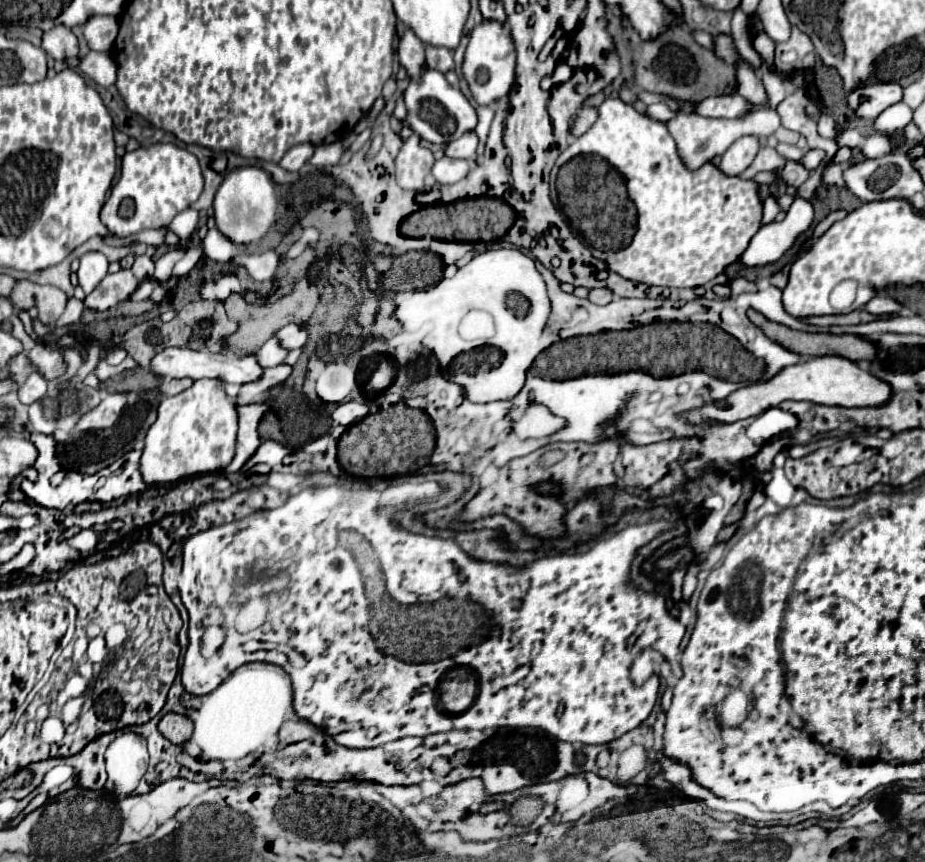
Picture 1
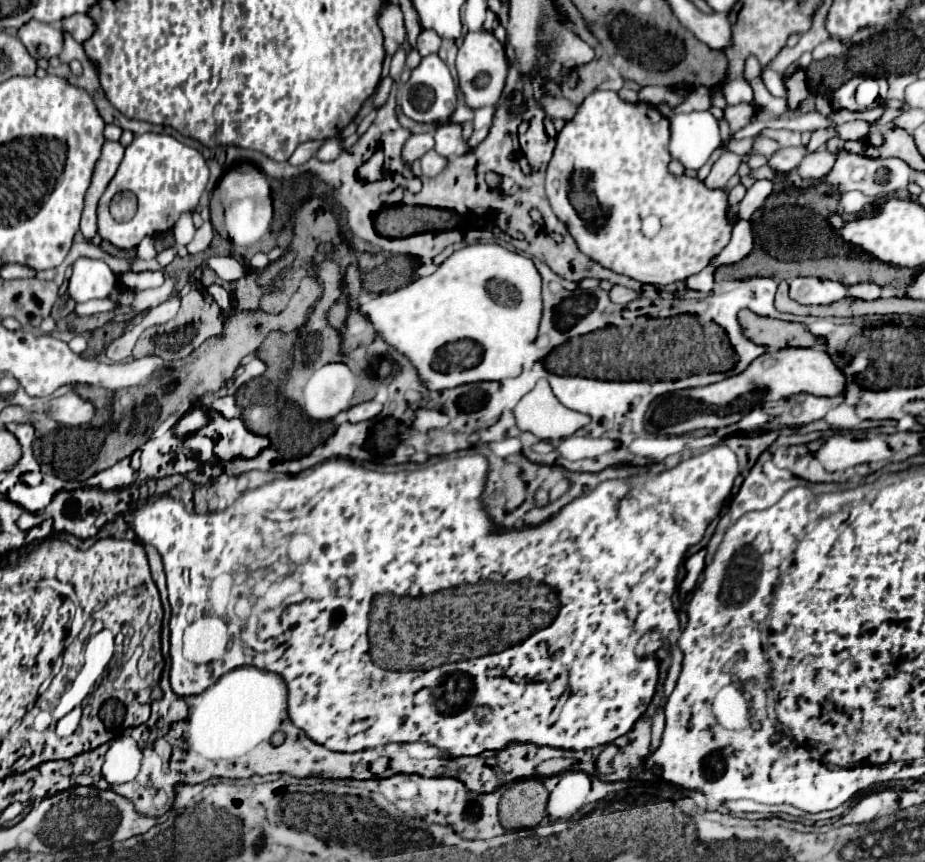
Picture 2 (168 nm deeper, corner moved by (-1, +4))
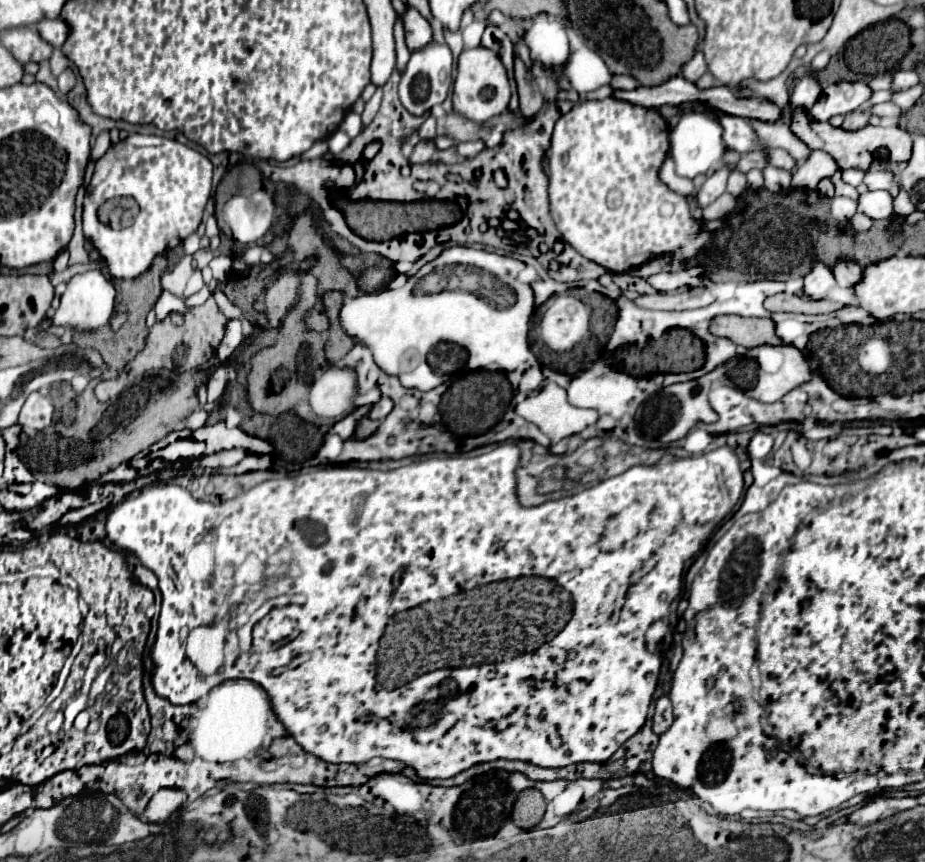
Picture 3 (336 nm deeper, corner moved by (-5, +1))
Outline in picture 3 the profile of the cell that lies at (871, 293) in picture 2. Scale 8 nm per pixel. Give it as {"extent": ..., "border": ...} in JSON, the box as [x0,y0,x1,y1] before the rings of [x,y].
{"extent":[832,258,862,290],"border":[[[838,258],[834,262],[832,274],[836,276],[838,286],[850,290],[850,286],[854,286],[854,282],[858,282],[858,270],[862,270],[862,266],[856,264],[854,260],[842,260],[842,258]]]}

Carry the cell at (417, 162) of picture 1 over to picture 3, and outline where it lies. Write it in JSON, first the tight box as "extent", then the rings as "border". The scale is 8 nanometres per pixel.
{"extent":[418,114,436,140],"border":[[[426,114],[426,118],[424,118],[418,134],[420,134],[422,140],[430,140],[430,138],[436,136],[436,122],[434,122],[434,116],[432,114]]]}

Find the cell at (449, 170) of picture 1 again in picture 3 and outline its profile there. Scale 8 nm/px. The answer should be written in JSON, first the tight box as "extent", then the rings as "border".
{"extent":[410,140,436,164],"border":[[[420,140],[416,146],[414,146],[414,150],[412,150],[412,154],[410,154],[410,162],[412,164],[424,164],[424,162],[430,162],[432,158],[434,158],[434,150],[436,150],[436,146],[432,144],[432,142],[424,142],[424,140]]]}

